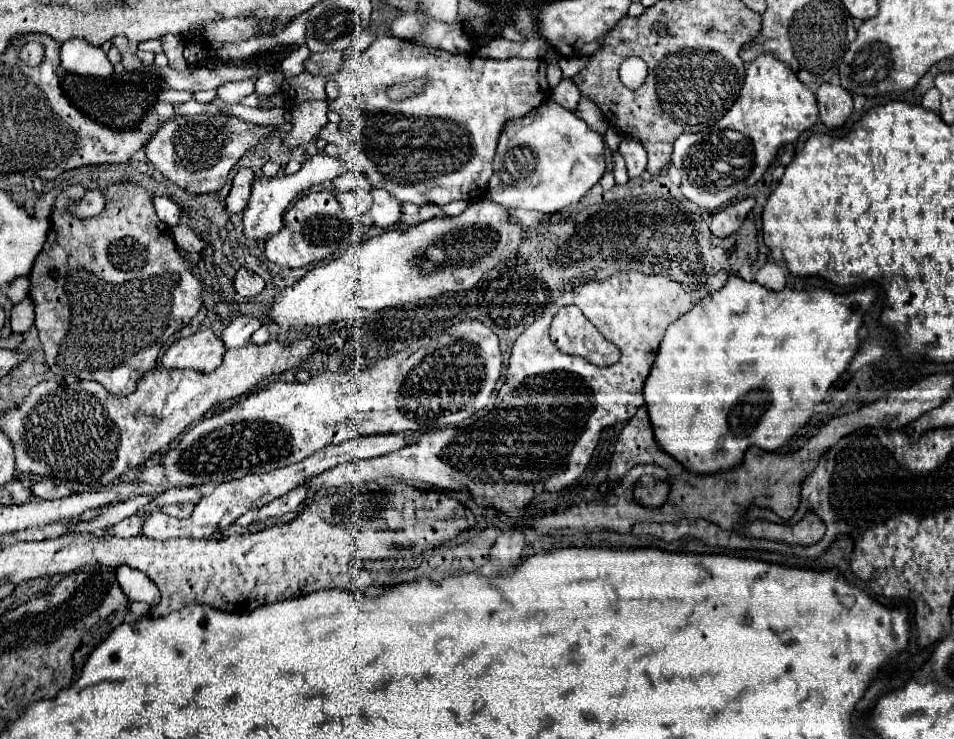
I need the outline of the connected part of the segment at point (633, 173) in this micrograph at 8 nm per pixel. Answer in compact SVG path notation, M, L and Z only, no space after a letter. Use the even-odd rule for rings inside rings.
M624 137L618 151L628 165L628 175L630 177L640 177L646 169L646 149L642 147L642 143L634 137Z

